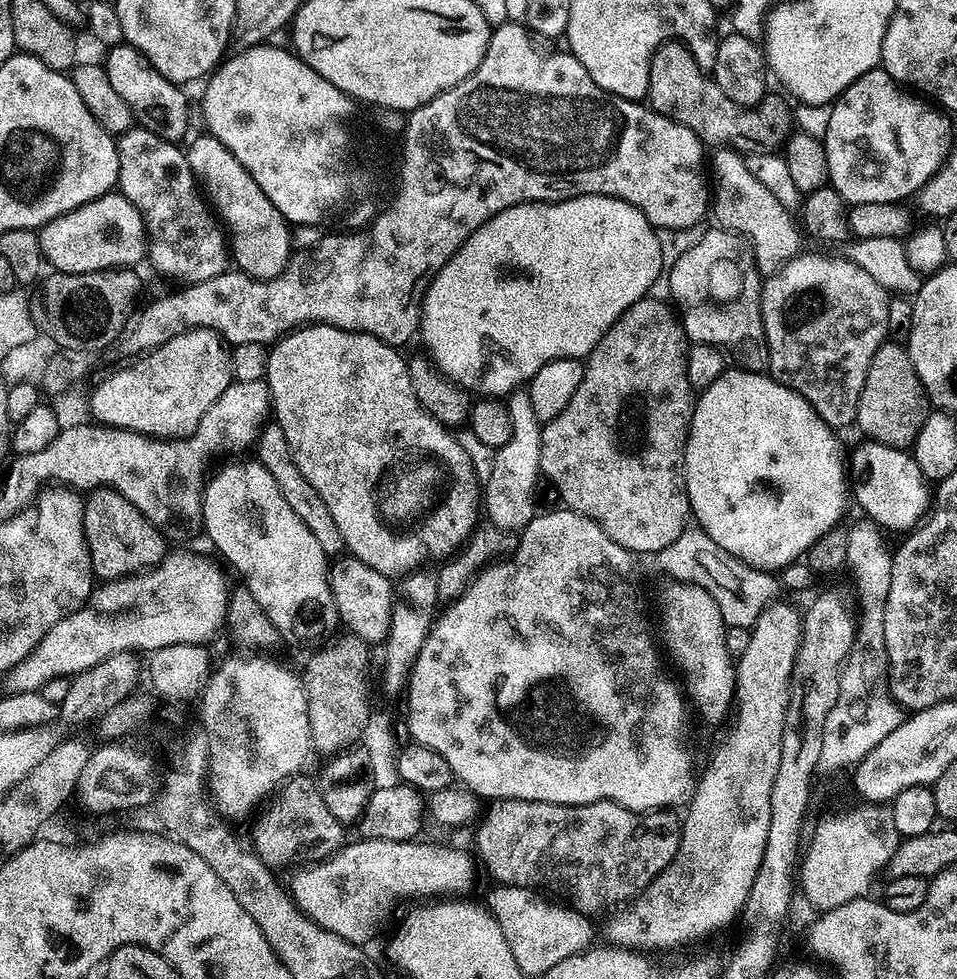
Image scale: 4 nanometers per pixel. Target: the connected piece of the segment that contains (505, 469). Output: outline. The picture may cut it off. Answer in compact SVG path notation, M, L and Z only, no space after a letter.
M517 390L507 397L510 414L510 442L495 449L494 471L490 482L482 485L482 508L488 511L487 521L499 528L522 530L538 514L536 508L536 479L541 479L540 430L542 422L534 414L527 391Z

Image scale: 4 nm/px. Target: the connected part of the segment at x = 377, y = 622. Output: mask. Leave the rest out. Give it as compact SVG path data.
M344 554L331 561L328 569L328 585L334 598L339 623L345 624L348 627L345 629L351 635L362 638L369 646L387 641L388 631L392 625L394 599L394 584L389 577L378 574L374 566L366 566L366 562L357 560L355 556Z

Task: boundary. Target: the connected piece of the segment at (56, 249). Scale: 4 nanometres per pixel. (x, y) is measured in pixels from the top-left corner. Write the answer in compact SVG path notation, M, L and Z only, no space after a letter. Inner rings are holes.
M119 191L75 208L39 229L42 254L56 272L86 274L107 268L132 268L150 248L143 214Z

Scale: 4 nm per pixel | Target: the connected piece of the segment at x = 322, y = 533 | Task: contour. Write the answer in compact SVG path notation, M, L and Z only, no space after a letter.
M275 422L265 423L260 430L260 435L256 438L254 451L256 451L254 452L255 459L259 460L262 466L266 466L274 482L278 482L278 490L282 490L282 498L286 498L286 502L294 509L294 514L302 518L306 530L310 530L310 534L318 538L318 546L322 546L322 550L328 557L339 557L345 551L342 533L338 531L334 517L331 516L330 509L326 507L326 502L322 502L318 490L314 490L314 486L306 482L302 470L298 470L292 457L290 442L286 442L286 434L282 434L282 426L278 426Z

